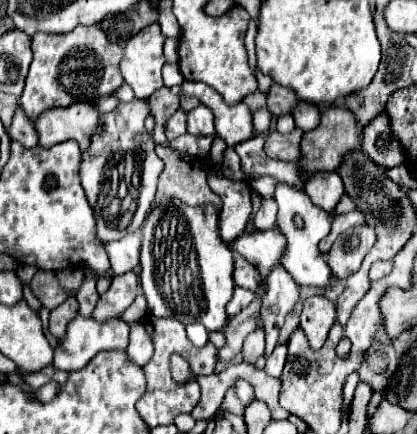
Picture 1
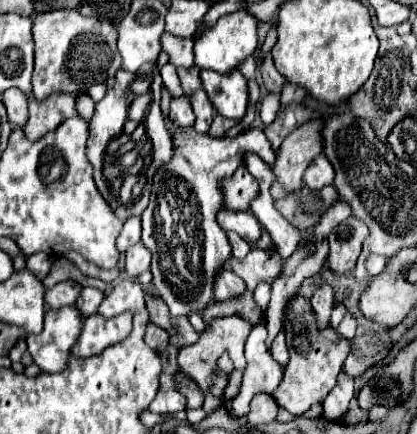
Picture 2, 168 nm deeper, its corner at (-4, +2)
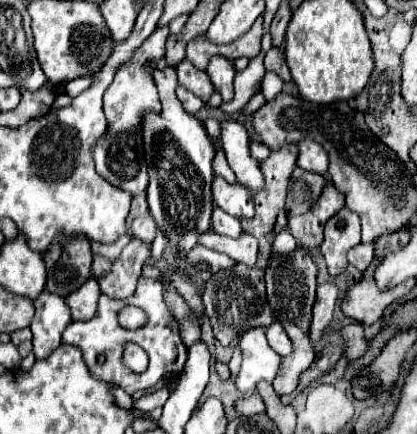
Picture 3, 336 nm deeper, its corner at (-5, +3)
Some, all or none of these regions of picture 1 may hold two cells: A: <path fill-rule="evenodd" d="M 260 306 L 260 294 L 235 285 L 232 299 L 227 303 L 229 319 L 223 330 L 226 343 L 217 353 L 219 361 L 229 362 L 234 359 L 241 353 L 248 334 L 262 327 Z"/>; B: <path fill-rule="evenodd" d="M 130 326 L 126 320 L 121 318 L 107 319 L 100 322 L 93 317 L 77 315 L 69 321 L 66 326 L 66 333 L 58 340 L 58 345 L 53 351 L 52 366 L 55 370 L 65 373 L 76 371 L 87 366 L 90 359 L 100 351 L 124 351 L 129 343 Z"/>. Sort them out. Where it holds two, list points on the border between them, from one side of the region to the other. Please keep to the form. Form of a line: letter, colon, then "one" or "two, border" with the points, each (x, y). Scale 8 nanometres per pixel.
A: two, border (258, 294), (248, 306), (229, 317)
B: one

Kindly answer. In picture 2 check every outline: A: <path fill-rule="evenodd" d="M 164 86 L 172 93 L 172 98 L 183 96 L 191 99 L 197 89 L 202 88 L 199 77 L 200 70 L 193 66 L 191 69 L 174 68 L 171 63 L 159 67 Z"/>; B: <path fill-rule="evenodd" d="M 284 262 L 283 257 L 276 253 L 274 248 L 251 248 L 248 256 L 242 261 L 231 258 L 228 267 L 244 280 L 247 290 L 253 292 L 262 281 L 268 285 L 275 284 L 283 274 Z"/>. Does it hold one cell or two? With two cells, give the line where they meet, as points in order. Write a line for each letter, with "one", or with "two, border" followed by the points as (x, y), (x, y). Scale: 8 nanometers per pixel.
A: two, border (177, 68), (176, 71), (183, 95)
B: one

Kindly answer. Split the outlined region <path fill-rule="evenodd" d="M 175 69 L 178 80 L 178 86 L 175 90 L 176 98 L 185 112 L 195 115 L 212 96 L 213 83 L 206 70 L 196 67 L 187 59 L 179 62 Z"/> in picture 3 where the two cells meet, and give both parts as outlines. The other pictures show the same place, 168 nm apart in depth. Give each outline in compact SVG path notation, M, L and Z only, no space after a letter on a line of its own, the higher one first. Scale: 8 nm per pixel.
M187 59L179 62L175 69L178 85L183 86L188 92L193 92L195 96L202 98L202 101L207 104L214 91L213 83L207 71L196 67Z
M181 85L177 86L175 94L177 100L179 100L183 109L185 109L185 112L189 112L189 114L197 114L199 110L206 105L204 101L202 101L202 98L198 98L193 92L188 92L188 90Z

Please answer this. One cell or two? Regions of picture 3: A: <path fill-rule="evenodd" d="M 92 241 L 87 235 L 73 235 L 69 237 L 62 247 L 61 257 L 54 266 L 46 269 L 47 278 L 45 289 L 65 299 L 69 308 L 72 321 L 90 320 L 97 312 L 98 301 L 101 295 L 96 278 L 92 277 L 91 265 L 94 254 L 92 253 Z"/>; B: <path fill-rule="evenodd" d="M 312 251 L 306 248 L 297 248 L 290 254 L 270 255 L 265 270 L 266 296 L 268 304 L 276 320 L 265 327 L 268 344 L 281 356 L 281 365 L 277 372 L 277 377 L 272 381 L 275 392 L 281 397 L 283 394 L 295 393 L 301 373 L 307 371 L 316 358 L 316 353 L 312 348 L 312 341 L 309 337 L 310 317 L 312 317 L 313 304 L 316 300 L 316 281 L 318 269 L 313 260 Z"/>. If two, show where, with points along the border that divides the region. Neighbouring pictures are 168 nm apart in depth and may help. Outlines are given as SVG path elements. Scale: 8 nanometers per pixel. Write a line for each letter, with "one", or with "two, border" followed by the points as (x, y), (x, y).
A: two, border (91, 277), (77, 287), (64, 297)
B: two, border (276, 320), (284, 329), (292, 346), (291, 350), (281, 357)

